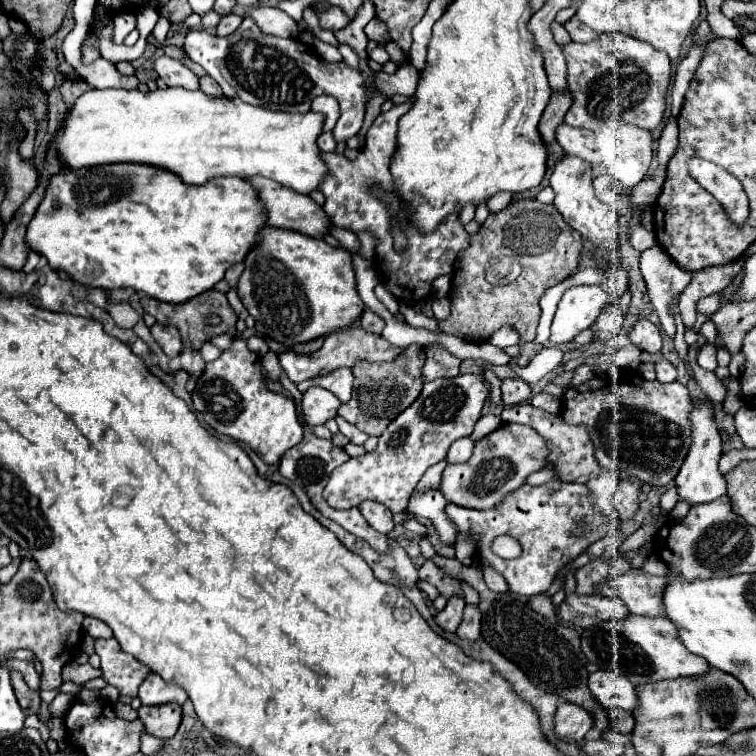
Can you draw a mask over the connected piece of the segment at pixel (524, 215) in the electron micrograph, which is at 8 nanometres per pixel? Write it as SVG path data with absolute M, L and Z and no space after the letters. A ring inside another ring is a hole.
M535 199L513 201L503 211L489 215L481 229L471 235L471 245L457 255L451 279L453 307L451 315L439 321L439 329L467 341L487 341L493 331L509 323L521 331L525 341L533 341L541 315L539 299L549 287L577 271L581 245L583 237L563 221L561 213ZM499 255L509 255L521 265L519 277L507 285L487 281L487 269Z

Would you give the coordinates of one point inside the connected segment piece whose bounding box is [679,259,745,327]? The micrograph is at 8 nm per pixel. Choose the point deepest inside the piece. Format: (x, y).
(703, 283)

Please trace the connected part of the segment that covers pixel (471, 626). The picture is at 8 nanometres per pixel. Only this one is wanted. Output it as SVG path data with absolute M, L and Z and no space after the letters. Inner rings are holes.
M465 605L465 613L463 613L463 621L457 629L459 637L465 639L477 639L481 635L481 611L479 605Z

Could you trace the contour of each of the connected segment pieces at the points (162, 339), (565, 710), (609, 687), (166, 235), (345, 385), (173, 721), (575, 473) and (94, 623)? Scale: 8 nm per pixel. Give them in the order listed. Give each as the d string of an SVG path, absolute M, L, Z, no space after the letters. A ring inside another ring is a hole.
M155 323L151 327L151 335L159 343L159 347L165 351L167 357L177 357L181 353L183 345L181 345L181 335L179 335L177 327Z
M563 701L555 713L555 733L565 741L581 741L583 735L593 727L593 717L579 705Z
M595 671L589 675L589 689L597 697L597 701L607 709L637 709L637 691L627 677L607 671Z
M99 165L93 169L77 169L77 171L61 171L49 179L45 197L41 205L37 207L37 213L33 221L29 223L29 229L25 233L25 243L31 247L31 251L37 251L39 255L47 257L51 269L67 273L69 279L83 283L87 287L99 287L105 291L111 289L121 289L121 287L131 287L135 291L143 291L149 297L155 297L159 301L167 303L183 303L185 299L193 299L195 295L213 289L217 281L223 279L225 271L241 261L247 251L255 245L259 229L265 225L265 209L257 199L255 189L249 185L249 181L243 181L241 177L221 177L209 181L209 185L185 185L179 177L165 169L153 169L149 165Z
M337 367L337 369L329 371L329 373L321 373L321 375L317 375L317 377L311 377L311 379L307 379L307 381L299 383L297 388L301 393L304 393L312 386L329 389L331 393L336 395L341 403L345 403L351 398L353 374L349 367Z
M167 703L159 707L141 707L139 719L145 725L145 731L159 739L169 739L177 733L181 725L181 707L177 703ZM143 709L143 713L141 713Z
M529 403L523 405L511 405L511 407L503 407L501 411L501 419L509 421L509 423L523 423L533 427L539 435L543 435L549 443L549 459L547 465L553 465L559 471L561 481L569 481L569 483L587 483L589 479L597 477L601 473L601 467L597 465L595 457L593 457L593 443L589 441L589 433L583 425L565 425L565 421L561 421L561 415L537 409Z
M85 617L83 629L85 629L85 633L91 635L93 639L101 639L101 637L103 637L103 639L109 639L109 637L113 637L111 627L109 627L107 623L95 619L95 617Z

